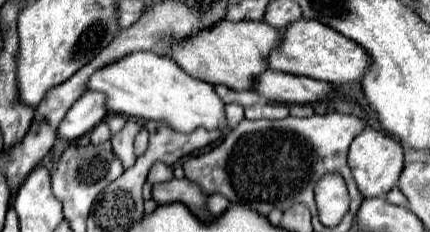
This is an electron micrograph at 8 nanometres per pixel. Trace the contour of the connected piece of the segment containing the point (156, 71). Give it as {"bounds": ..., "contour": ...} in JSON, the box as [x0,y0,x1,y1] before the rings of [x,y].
{"bounds":[88,51,228,133],"contour":[[[150,51],[132,53],[90,77],[88,89],[106,93],[108,111],[142,121],[160,121],[178,133],[192,133],[198,127],[228,131],[224,103],[216,95],[214,85],[194,79],[184,73],[170,57],[160,57]]]}

